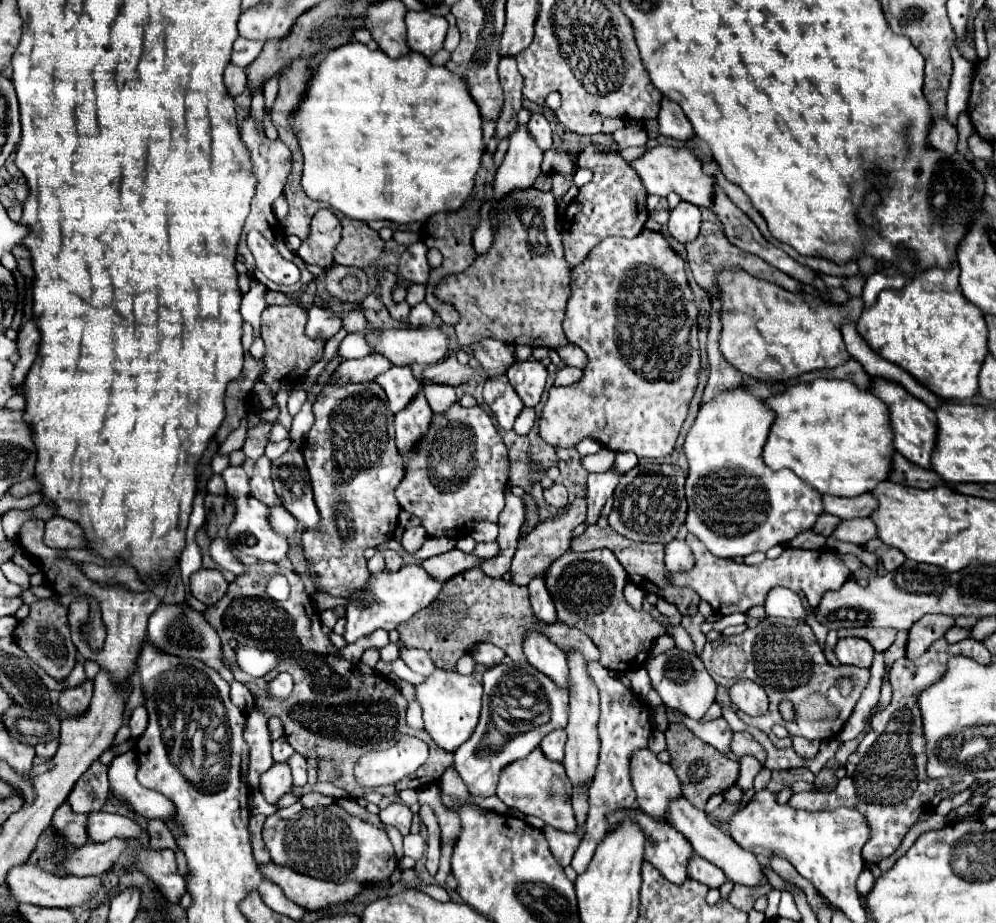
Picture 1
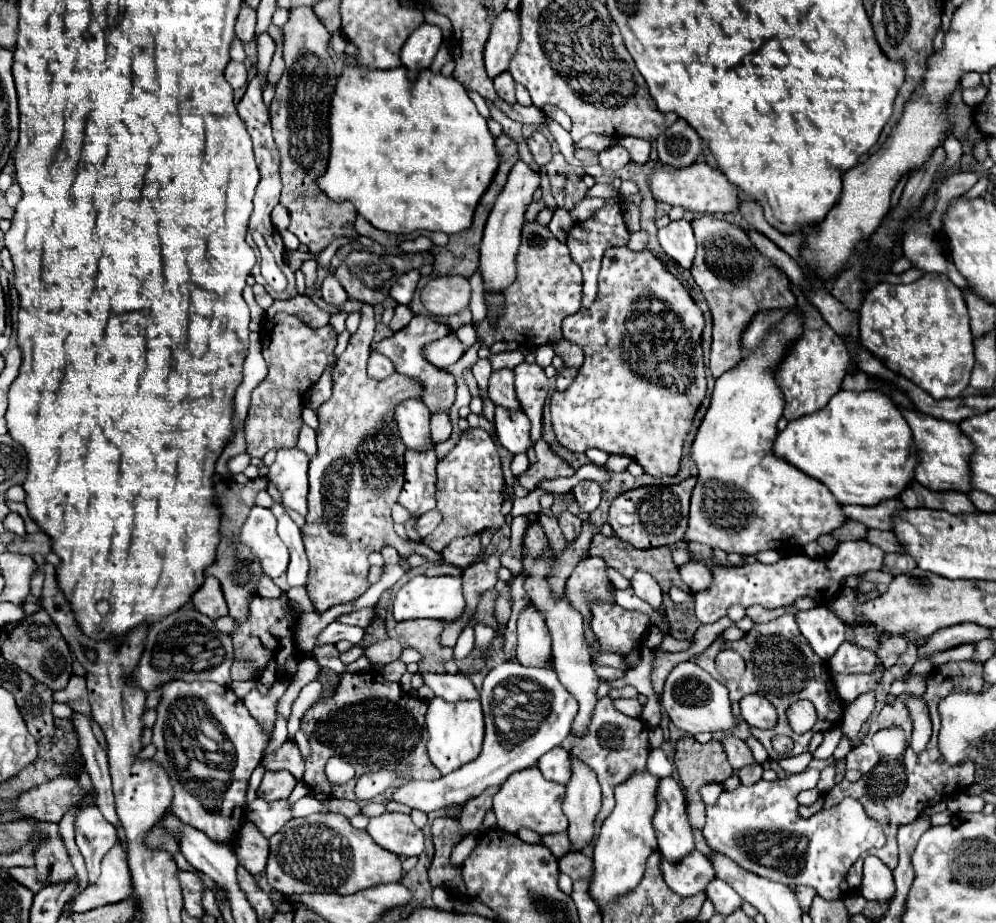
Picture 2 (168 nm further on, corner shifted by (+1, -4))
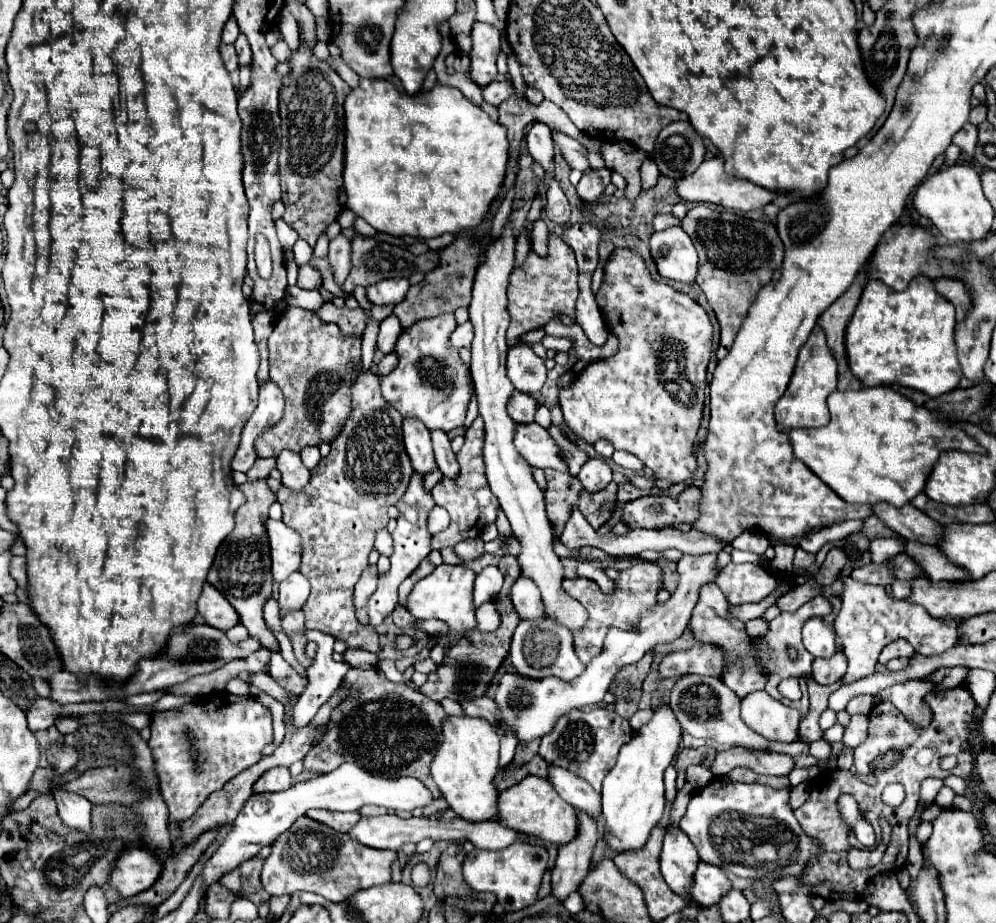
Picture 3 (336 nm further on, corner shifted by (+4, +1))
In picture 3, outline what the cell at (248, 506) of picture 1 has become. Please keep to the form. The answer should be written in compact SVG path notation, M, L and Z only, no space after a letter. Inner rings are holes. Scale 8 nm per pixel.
M264 520L264 528L270 542L270 558L272 558L272 578L274 582L282 582L290 572L300 566L300 540L298 534L288 528L282 520Z

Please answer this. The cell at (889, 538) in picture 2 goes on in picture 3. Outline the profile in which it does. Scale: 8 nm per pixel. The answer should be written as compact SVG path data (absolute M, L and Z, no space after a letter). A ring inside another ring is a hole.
M900 538L900 540L904 540L904 554L908 554L910 558L914 558L916 564L930 578L936 578L936 580L970 578L964 568L952 566L952 562L948 562L948 558L944 558L944 554L940 554L940 550L936 550L936 546L912 542L912 540L906 540L906 538Z

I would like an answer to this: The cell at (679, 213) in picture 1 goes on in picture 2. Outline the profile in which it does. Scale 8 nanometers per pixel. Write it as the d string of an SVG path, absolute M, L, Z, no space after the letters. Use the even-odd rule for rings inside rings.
M681 219L659 229L659 243L665 255L683 269L691 269L695 259L695 237L691 223Z

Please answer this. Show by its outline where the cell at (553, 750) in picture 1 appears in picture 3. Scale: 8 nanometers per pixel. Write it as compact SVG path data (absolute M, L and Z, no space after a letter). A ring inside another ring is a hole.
M548 766L548 780L574 808L594 814L594 818L600 816L600 796L592 790L592 786L588 786L588 782L560 766Z

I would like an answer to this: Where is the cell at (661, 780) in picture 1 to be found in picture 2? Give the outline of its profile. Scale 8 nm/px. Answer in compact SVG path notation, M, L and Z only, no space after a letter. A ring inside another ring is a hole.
M673 777L659 781L653 827L659 841L659 851L669 863L683 861L683 857L695 849L693 831L685 813L685 799Z

